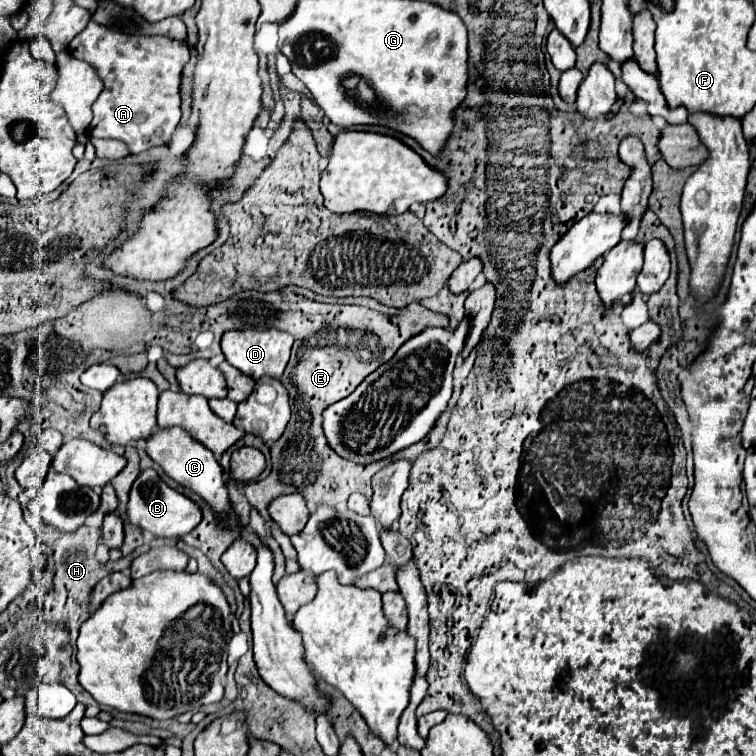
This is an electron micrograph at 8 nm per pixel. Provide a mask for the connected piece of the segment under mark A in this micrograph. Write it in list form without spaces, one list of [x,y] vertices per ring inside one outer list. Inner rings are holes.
[[[89,22],[69,42],[69,52],[93,64],[105,84],[93,104],[93,122],[89,128],[93,138],[121,140],[131,154],[169,142],[181,120],[181,74],[191,56],[187,40],[173,42],[165,36],[127,36]]]

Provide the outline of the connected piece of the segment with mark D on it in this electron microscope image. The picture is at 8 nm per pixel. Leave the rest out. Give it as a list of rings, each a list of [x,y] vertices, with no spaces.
[[[229,330],[227,334],[223,334],[221,340],[221,348],[227,362],[237,370],[241,370],[245,376],[251,376],[253,380],[259,380],[263,376],[279,378],[289,362],[291,346],[293,336],[281,330],[239,330],[239,332]]]

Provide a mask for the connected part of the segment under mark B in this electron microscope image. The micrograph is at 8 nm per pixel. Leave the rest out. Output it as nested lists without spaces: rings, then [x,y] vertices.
[[[143,470],[131,486],[127,502],[127,518],[131,526],[139,530],[149,530],[159,538],[183,538],[183,536],[165,536],[165,534],[189,534],[201,522],[201,510],[181,492],[169,488],[155,470]]]

